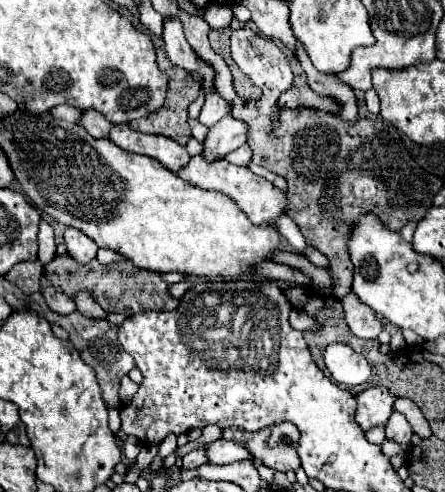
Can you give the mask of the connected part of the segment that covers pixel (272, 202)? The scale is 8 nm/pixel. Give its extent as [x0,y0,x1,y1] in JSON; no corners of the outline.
[177,154,287,224]

